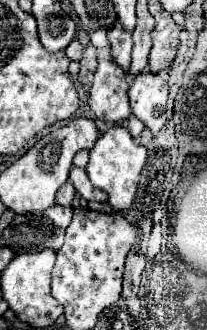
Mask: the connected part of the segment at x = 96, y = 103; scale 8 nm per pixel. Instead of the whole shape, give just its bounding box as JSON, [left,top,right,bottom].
[88,29,130,121]

